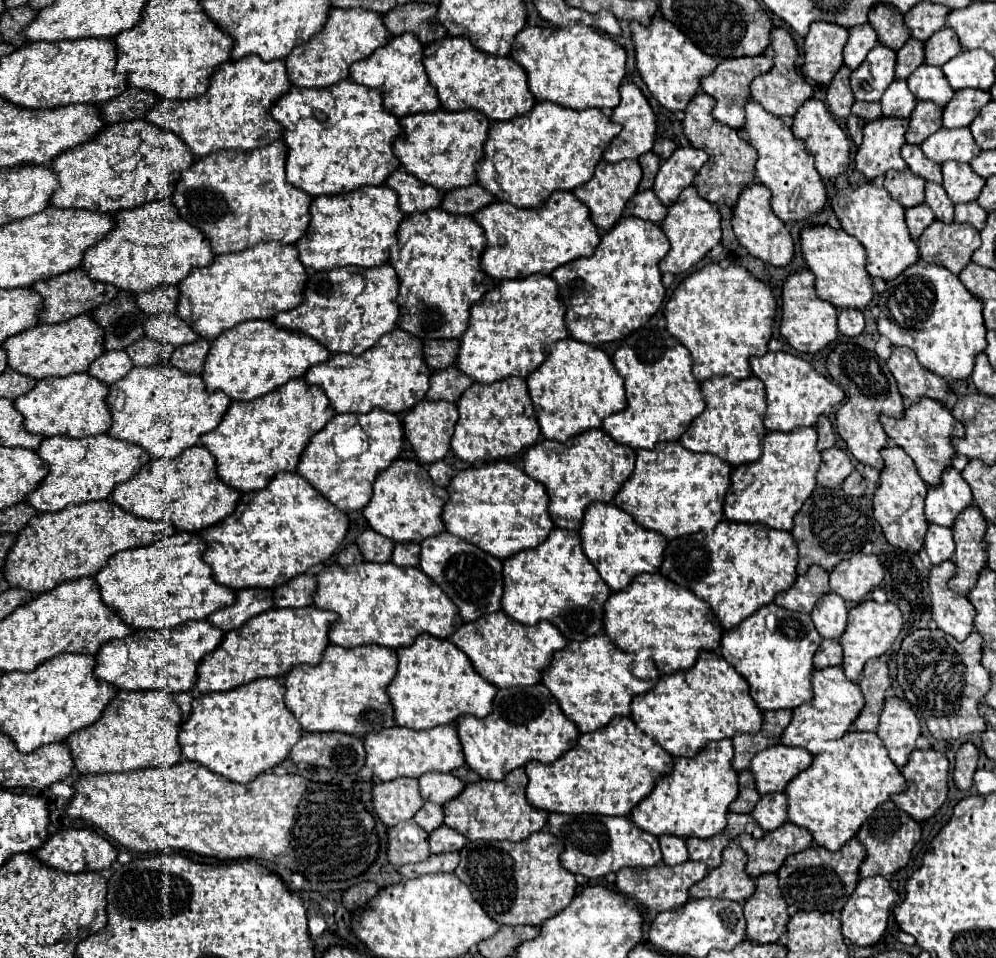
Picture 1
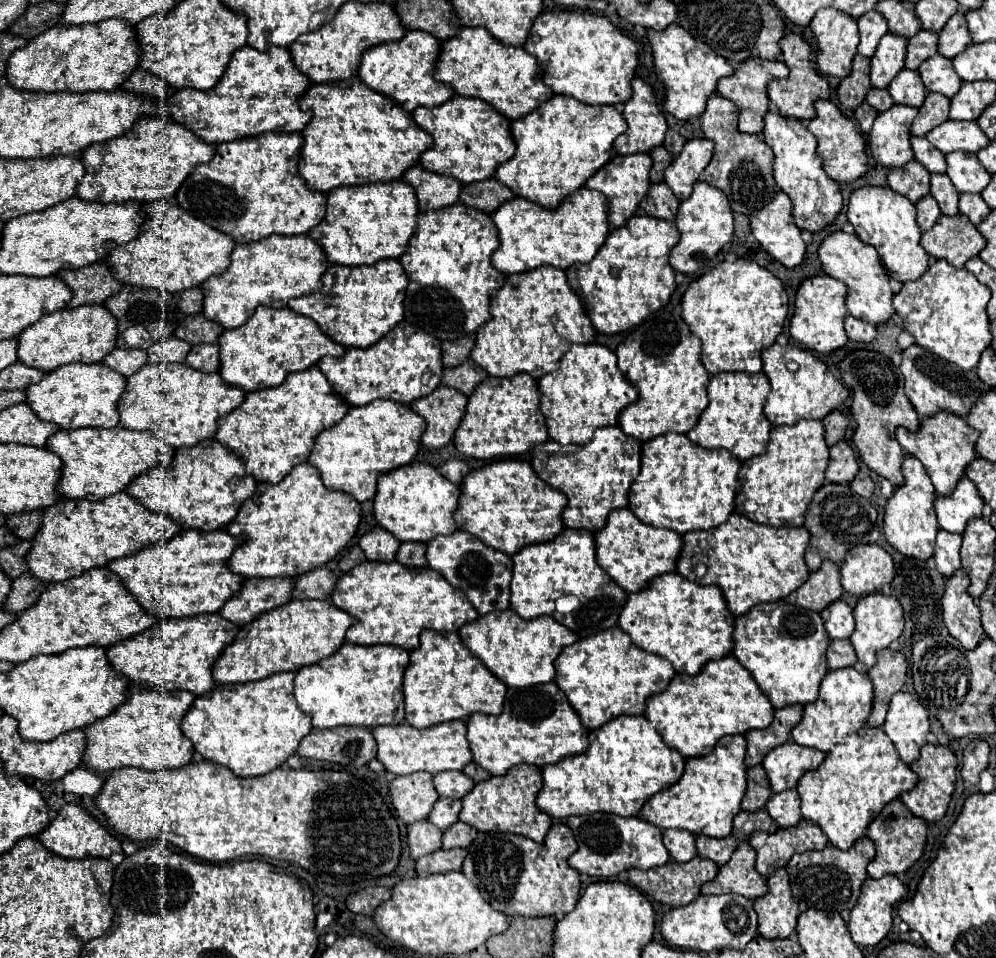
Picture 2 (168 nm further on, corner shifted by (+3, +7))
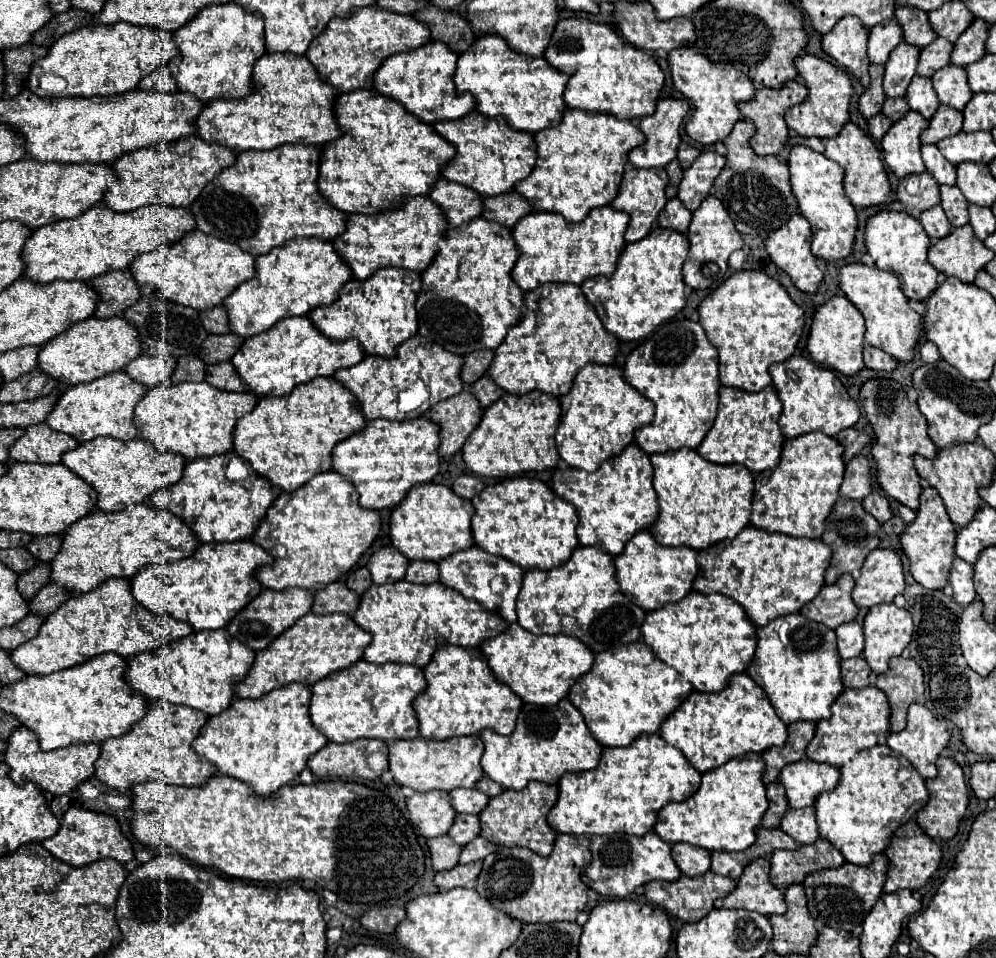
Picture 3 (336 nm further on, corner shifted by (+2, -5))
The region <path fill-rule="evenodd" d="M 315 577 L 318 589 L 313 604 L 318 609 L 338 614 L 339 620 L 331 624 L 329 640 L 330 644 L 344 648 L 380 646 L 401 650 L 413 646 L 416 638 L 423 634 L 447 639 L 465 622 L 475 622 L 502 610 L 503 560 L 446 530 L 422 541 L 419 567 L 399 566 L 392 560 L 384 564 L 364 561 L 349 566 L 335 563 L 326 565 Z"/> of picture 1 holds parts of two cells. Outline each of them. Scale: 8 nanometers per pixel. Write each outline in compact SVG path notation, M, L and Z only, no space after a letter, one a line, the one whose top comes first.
M444 530L422 541L419 568L458 606L464 622L475 622L478 618L502 610L503 560L481 547Z
M392 560L384 564L364 561L349 566L335 563L326 565L315 577L318 589L313 604L338 614L339 620L331 624L329 640L339 647L380 646L401 650L413 646L423 634L451 638L465 624L458 606L419 567L399 566Z

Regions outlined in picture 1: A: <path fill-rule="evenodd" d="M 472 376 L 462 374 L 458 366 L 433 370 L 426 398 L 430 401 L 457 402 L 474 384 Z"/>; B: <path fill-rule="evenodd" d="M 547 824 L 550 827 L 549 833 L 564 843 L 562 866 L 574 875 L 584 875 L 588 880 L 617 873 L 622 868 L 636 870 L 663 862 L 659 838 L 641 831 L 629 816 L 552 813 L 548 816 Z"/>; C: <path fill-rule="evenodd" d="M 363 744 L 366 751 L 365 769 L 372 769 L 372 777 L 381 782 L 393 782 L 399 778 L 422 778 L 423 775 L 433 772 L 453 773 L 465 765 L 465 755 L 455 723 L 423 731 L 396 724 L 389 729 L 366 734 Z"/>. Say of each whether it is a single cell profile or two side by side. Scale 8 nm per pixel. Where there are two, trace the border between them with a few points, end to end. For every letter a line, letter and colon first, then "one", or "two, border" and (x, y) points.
A: one
B: one
C: one

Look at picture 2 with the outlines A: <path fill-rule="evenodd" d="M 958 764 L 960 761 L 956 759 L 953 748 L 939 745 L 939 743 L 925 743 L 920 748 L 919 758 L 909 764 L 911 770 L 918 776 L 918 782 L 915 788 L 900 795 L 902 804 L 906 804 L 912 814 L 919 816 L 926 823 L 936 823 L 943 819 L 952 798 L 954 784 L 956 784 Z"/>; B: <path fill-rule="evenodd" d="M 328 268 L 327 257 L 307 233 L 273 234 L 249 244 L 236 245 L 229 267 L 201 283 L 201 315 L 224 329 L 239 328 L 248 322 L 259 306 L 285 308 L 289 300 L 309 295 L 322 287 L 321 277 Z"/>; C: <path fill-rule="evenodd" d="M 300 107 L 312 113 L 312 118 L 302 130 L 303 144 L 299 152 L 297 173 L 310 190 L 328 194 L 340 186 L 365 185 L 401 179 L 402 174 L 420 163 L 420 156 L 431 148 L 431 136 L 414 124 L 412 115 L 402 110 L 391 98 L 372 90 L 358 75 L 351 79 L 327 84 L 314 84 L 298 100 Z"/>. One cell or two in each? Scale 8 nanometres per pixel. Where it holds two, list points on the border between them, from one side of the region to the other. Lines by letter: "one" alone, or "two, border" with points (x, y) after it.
A: one
B: one
C: one

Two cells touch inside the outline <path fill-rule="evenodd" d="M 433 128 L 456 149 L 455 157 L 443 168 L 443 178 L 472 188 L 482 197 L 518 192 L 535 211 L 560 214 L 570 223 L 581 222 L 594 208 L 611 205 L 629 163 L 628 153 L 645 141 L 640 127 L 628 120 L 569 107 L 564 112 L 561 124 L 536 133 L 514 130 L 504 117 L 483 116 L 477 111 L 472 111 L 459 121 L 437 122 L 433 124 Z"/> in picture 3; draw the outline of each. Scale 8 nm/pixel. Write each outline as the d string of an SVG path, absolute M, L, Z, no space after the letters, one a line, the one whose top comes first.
M569 108L561 124L534 133L537 159L532 173L516 185L518 192L535 211L564 216L570 223L581 222L594 208L609 206L617 196L628 153L644 144L640 127L610 114Z
M472 111L459 121L437 122L433 128L456 149L455 157L443 168L442 177L472 188L482 197L515 191L516 185L532 173L536 164L534 133L514 130L504 117L492 118Z

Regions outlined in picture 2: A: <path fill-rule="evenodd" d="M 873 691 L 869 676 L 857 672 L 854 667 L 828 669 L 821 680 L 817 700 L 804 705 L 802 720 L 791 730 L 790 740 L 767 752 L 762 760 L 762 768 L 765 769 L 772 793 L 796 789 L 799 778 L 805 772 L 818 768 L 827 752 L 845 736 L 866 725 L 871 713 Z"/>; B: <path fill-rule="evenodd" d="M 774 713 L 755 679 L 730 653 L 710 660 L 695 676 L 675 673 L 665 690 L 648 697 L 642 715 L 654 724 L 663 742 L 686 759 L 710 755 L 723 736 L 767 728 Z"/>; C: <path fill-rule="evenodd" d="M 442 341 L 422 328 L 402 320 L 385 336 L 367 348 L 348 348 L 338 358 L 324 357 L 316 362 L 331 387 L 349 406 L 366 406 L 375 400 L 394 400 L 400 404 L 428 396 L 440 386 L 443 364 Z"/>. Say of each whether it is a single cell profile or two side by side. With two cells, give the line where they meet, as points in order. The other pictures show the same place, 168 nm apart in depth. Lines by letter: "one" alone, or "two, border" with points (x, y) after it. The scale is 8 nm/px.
A: two, border (790, 740), (804, 746), (815, 747), (825, 753)
B: one
C: one

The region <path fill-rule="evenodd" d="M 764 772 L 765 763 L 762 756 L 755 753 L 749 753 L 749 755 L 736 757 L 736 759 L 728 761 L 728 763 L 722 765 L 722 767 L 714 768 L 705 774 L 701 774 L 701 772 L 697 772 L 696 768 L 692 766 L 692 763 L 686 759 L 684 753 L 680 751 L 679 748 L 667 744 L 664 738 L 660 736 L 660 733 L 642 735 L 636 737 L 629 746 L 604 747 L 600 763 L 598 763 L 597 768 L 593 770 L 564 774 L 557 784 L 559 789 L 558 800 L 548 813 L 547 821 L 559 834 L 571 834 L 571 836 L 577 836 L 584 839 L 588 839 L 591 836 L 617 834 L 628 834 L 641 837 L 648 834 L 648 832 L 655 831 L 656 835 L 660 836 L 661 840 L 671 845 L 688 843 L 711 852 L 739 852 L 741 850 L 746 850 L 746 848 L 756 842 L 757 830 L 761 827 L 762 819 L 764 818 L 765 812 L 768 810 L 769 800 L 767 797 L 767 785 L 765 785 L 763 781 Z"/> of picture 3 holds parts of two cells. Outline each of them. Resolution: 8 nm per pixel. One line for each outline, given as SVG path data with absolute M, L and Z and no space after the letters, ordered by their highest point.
M660 733L636 737L625 747L604 747L597 768L567 773L558 782L558 800L548 813L547 821L559 834L571 834L584 839L591 836L628 834L645 836L653 832L660 810L671 803L680 803L693 796L700 787L701 772L697 772L684 753L660 736Z
M749 753L742 757L728 761L722 767L714 768L702 774L700 787L688 800L671 803L664 806L658 813L654 831L661 840L669 844L688 843L708 851L739 852L746 850L757 839L757 830L761 827L762 819L768 810L767 785L763 775L765 763L761 755Z

